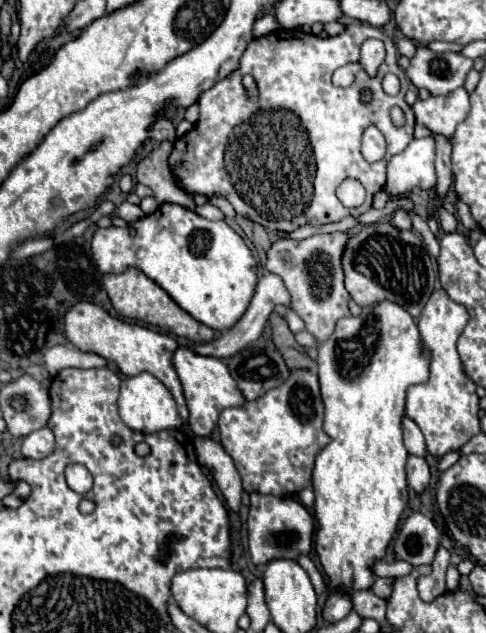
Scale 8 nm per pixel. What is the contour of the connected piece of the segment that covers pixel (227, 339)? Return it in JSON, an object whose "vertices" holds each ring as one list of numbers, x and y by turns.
{"vertices":[[266,273,266,275,258,281,258,287,256,287,256,293,254,293,254,297,252,297,252,303,248,305,248,309,246,309,246,313,242,315,242,319,240,319,232,329,228,329,228,333,222,333,218,339,212,339,212,341,200,343,200,345,190,345,190,349,192,349,194,353,206,355,206,357,216,357,216,359,226,359,226,357,232,357,232,355,240,353,240,349,244,349,248,343,256,341,256,339,262,335,262,331,264,331,264,327,266,327,266,323,268,323,268,317,272,315,272,309,276,307,276,303,278,303,278,305,286,305,288,317,292,319,292,331,294,331,294,333,302,331,302,329,304,329,304,323,302,323,302,319,300,319,300,317,292,311,292,307,290,307,290,293,288,293,288,289,284,287,282,277,280,277,280,275,274,275,274,273]]}

